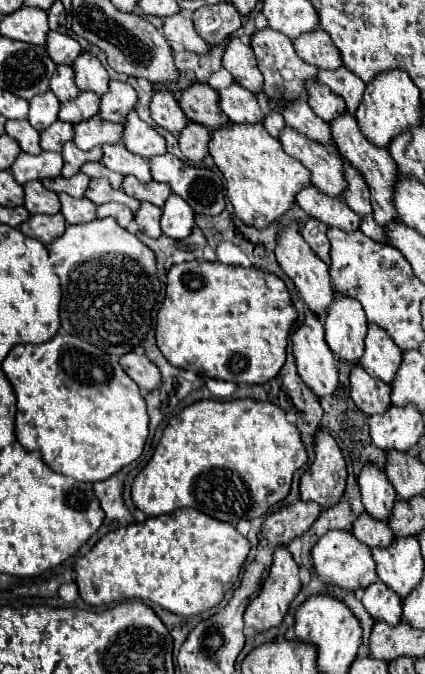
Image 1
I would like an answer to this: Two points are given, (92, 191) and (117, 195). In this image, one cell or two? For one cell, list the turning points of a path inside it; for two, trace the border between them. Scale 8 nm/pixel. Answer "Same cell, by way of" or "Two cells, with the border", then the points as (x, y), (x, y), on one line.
Same cell, by way of (104, 195)

